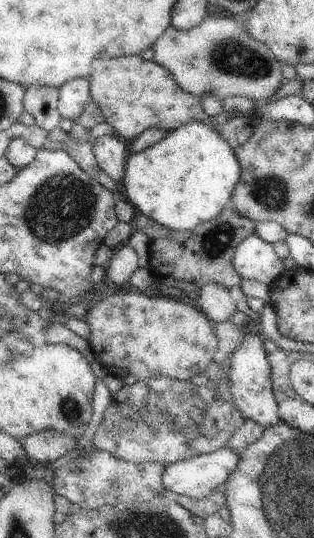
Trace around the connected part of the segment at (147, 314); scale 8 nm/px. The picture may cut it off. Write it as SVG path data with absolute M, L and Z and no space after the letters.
M134 289L121 294L113 294L113 296L109 296L104 300L92 301L83 320L88 324L90 329L89 346L91 348L91 352L93 352L93 355L95 356L96 361L99 362L103 368L105 368L107 375L117 376L117 378L121 379L128 374L132 374L137 379L141 380L164 375L168 378L190 381L193 376L205 373L207 366L209 366L209 363L213 361L215 352L217 351L217 346L219 344L217 336L214 332L213 324L194 303L190 302L187 304L182 300L170 298L166 295L157 296L149 293L143 294L143 292Z

